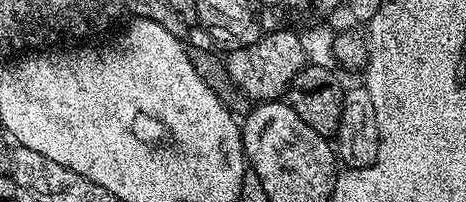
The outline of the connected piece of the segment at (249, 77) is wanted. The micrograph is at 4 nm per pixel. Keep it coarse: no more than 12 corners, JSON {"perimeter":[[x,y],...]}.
{"perimeter":[[280,27],[225,54],[236,87],[285,98],[307,64],[301,36]]}

